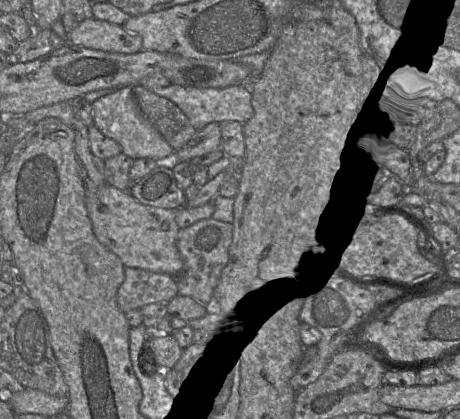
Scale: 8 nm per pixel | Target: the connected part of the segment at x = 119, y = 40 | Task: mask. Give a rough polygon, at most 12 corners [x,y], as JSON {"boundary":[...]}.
{"boundary":[[93,17],[67,42],[109,53],[142,50],[140,35]]}

